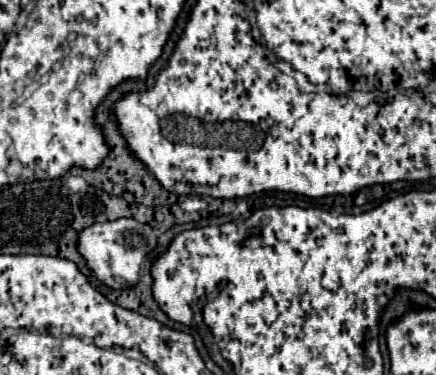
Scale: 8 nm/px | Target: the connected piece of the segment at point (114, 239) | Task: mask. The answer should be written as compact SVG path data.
M120 218L114 222L92 224L90 228L82 230L78 238L78 252L86 258L88 268L94 270L96 276L106 286L116 288L116 290L126 290L138 284L140 266L144 258L156 250L156 246L158 246L158 236L154 228L134 218Z

